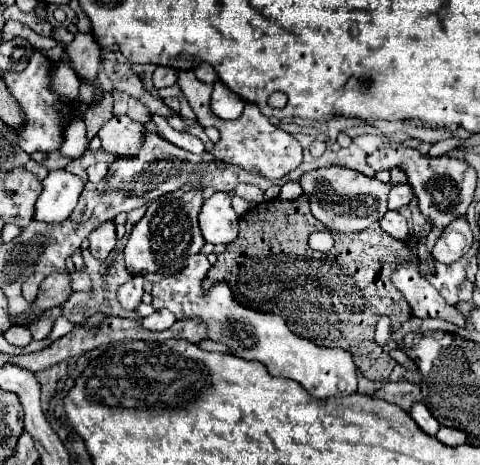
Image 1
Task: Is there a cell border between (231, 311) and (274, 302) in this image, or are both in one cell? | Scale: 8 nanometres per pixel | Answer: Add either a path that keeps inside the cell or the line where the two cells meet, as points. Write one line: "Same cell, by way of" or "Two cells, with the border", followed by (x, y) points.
Two cells, with the border (227, 284), (231, 287), (232, 297), (236, 301), (239, 301), (247, 308), (257, 310), (257, 312), (277, 314), (278, 317), (285, 320), (288, 327)

